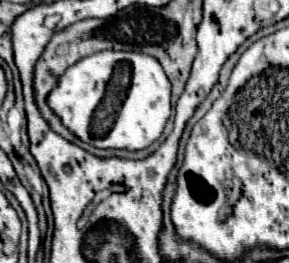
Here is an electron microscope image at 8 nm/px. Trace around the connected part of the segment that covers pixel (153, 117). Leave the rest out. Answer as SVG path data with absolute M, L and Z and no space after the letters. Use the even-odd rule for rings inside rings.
M99 51L77 61L59 77L57 87L49 93L49 107L61 117L63 125L85 143L101 149L137 151L161 137L171 117L171 83L161 63L151 55L137 51ZM97 107L105 107L107 117L113 115L113 119L107 119L109 125L93 123ZM107 127L111 127L111 131L103 133Z

